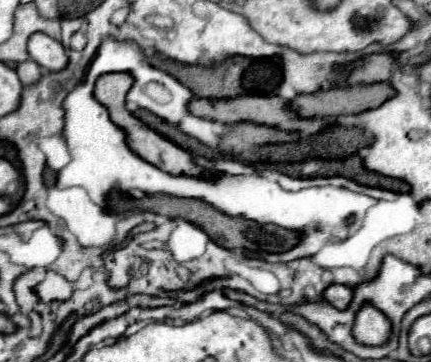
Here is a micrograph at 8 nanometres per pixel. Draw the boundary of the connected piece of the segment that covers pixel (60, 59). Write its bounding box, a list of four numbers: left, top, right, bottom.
[28,33,68,71]

